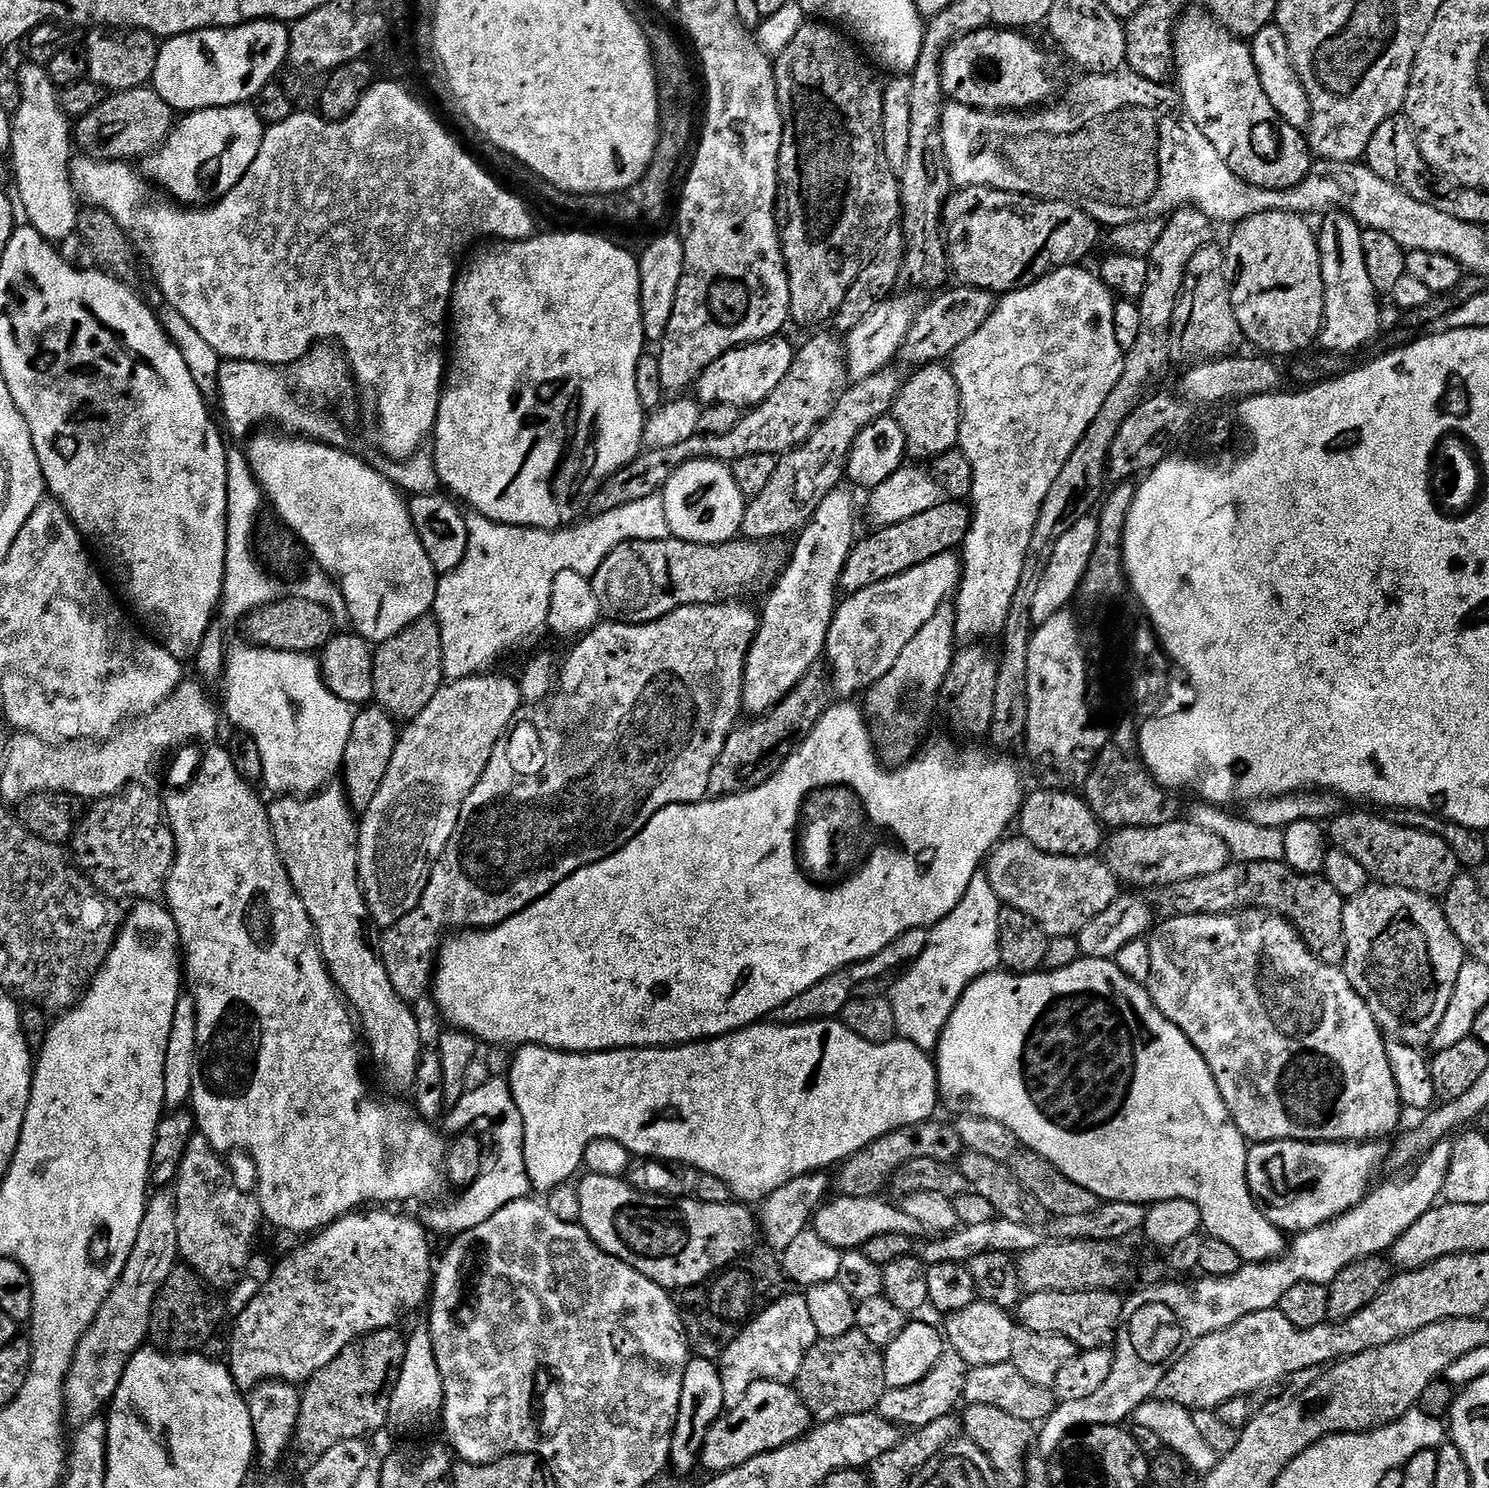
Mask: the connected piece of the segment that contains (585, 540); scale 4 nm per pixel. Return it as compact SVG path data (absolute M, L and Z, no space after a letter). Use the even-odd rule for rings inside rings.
M658 494L597 513L592 518L588 522L570 526L572 536L576 536L575 552L581 555L579 564L573 570L587 578L596 573L598 566L618 545L626 541L665 541L671 535L669 523L666 522L664 500Z

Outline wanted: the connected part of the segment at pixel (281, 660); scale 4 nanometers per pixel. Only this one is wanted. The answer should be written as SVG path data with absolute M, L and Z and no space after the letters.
M243 646L244 648L236 648L227 653L226 656L226 681L228 680L228 693L224 696L224 704L222 702L222 708L223 711L226 713L228 711L228 716L230 719L232 719L232 724L236 728L241 728L242 731L245 732L246 735L249 736L250 739L253 740L254 743L256 743L256 752L258 755L260 755L260 768L262 771L264 771L264 780L266 783L268 783L268 788L272 792L272 794L291 794L293 796L299 796L301 798L305 796L312 795L313 792L319 792L321 788L325 787L329 783L328 780L331 778L332 775L339 773L341 771L342 765L344 763L344 755L346 754L346 742L350 742L350 730L352 729L352 721L354 719L354 708L353 705L347 704L346 702L342 702L342 698L338 697L326 687L324 684L324 677L320 674L320 666L317 660L317 657L315 655L306 653L306 652L279 652L278 650L274 650L273 648L257 648L255 646Z

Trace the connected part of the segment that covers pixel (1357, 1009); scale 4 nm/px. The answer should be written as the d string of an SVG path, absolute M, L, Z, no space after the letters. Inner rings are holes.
M1244 908L1244 909L1243 909L1243 910L1242 910L1242 911L1240 911L1240 912L1219 912L1219 913L1218 913L1218 914L1206 914L1206 915L1205 915L1205 916L1173 916L1173 915L1169 915L1169 916L1168 916L1168 917L1167 917L1167 919L1165 919L1165 920L1168 920L1168 921L1166 921L1166 922L1165 922L1165 924L1160 924L1160 923L1157 923L1157 924L1156 924L1156 925L1155 925L1155 928L1154 928L1154 931L1153 931L1153 932L1152 932L1152 933L1151 933L1151 936L1150 936L1150 939L1149 939L1149 940L1148 940L1148 944L1149 944L1149 948L1150 948L1150 976L1149 976L1149 980L1148 980L1148 982L1147 982L1147 983L1146 983L1146 987L1147 987L1147 990L1148 990L1148 993L1149 993L1149 994L1150 994L1150 998L1151 998L1151 999L1152 999L1152 1001L1153 1001L1153 1002L1154 1002L1154 1006L1158 1006L1158 1010L1159 1010L1159 1011L1160 1011L1160 1012L1161 1012L1161 1013L1162 1013L1162 1014L1163 1014L1163 1016L1164 1016L1164 1017L1165 1017L1165 1018L1166 1018L1166 1019L1168 1019L1168 1020L1169 1020L1169 1021L1170 1021L1170 1022L1174 1022L1174 1026L1178 1026L1178 1030L1182 1030L1182 1034L1186 1034L1186 1038L1190 1038L1190 1042L1191 1042L1191 1043L1192 1043L1192 1044L1193 1044L1193 1046L1195 1046L1195 1048L1196 1048L1196 1049L1197 1049L1197 1050L1198 1050L1198 1054L1202 1054L1202 1058L1206 1058L1206 1066L1210 1066L1210 1074L1214 1074L1214 1082L1218 1082L1218 1094L1222 1094L1222 1102L1226 1102L1226 1110L1230 1110L1230 1114L1231 1114L1231 1115L1232 1115L1232 1117L1233 1117L1233 1118L1234 1118L1234 1122L1235 1122L1235 1123L1236 1123L1236 1125L1237 1125L1237 1126L1238 1126L1238 1130L1239 1130L1239 1131L1240 1131L1240 1132L1241 1132L1241 1133L1242 1133L1242 1135L1243 1135L1243 1136L1244 1136L1244 1139L1245 1139L1245 1140L1247 1140L1247 1141L1249 1141L1249 1142L1255 1142L1255 1143L1257 1143L1257 1144L1264 1144L1264 1143L1265 1143L1265 1142L1266 1142L1266 1141L1268 1141L1268 1140L1292 1140L1292 1130L1290 1130L1290 1124L1288 1124L1288 1120L1286 1120L1286 1114L1284 1114L1284 1112L1280 1112L1280 1110L1278 1110L1278 1107L1277 1107L1277 1108L1274 1108L1274 1106L1272 1106L1272 1108L1270 1108L1270 1104L1268 1104L1268 1090L1272 1090L1272 1096L1274 1096L1274 1088L1276 1088L1276 1078L1278 1078L1278 1072L1280 1072L1280 1068L1282 1068L1282 1066L1284 1066L1284 1062L1286 1062L1286 1060L1288 1060L1288 1062L1292 1062L1292 1064L1294 1064L1294 1066L1296 1066L1296 1064L1300 1064L1300 1076L1302 1076L1302 1078L1300 1078L1300 1080L1310 1080L1310 1088L1314 1088L1314 1098L1318 1098L1318 1140L1324 1140L1324 1106L1326 1106L1326 1134L1336 1134L1336 1142L1372 1142L1372 1141L1375 1141L1375 1140L1376 1140L1376 1139L1377 1139L1377 1138L1380 1138L1380 1137L1376 1137L1376 1136L1384 1136L1384 1135L1386 1135L1386 1134L1387 1134L1387 1132L1392 1132L1392 1131L1394 1131L1394 1130L1395 1130L1395 1128L1396 1128L1396 1127L1398 1127L1398 1126L1399 1126L1399 1124L1400 1124L1400 1112L1402 1112L1402 1105L1401 1105L1401 1103L1400 1103L1400 1098L1399 1098L1399 1094L1398 1094L1398 1087L1396 1087L1396 1086L1395 1086L1395 1080L1394 1080L1394 1076L1393 1076L1393 1075L1392 1075L1392 1073L1391 1073L1391 1072L1390 1072L1390 1066L1389 1066L1389 1064L1388 1064L1388 1062L1387 1062L1387 1056L1386 1056L1386 1050L1385 1050L1385 1043L1386 1043L1386 1040L1385 1040L1385 1037L1384 1037L1384 1036L1382 1036L1382 1035L1381 1035L1381 1033L1380 1033L1380 1025L1379 1025L1379 1023L1378 1023L1378 1020L1377 1020L1377 1019L1376 1019L1376 1018L1375 1018L1375 1017L1373 1017L1373 1016L1372 1016L1372 1008L1371 1008L1371 1007L1370 1007L1370 1004L1369 1004L1369 1001L1368 1001L1368 1000L1367 1000L1367 999L1365 999L1365 997L1364 997L1364 996L1363 996L1363 995L1360 995L1360 994L1359 994L1359 993L1357 993L1357 992L1356 992L1356 990L1355 990L1355 987L1354 987L1354 985L1353 985L1353 984L1352 984L1352 983L1351 983L1351 982L1350 982L1350 981L1348 981L1348 980L1347 980L1347 976L1346 976L1346 974L1345 974L1345 973L1344 973L1344 972L1343 972L1343 971L1341 971L1341 969L1340 969L1340 968L1339 968L1339 967L1336 967L1336 966L1326 966L1326 964L1325 964L1325 961L1323 961L1323 960L1321 960L1321 959L1320 959L1320 957L1319 957L1319 956L1317 956L1317 955L1316 955L1316 953L1315 953L1315 952L1313 952L1313 951L1312 951L1312 949L1311 949L1311 948L1309 948L1309 947L1308 947L1308 945L1307 945L1307 944L1305 944L1305 942L1304 942L1304 940L1303 940L1303 939L1302 939L1302 937L1301 937L1301 936L1299 936L1299 935L1298 935L1298 934L1297 934L1297 932L1296 932L1296 931L1295 931L1295 930L1294 930L1294 929L1293 929L1293 926L1292 926L1292 923L1290 923L1290 921L1288 921L1288 920L1284 920L1284 919L1283 919L1283 918L1282 918L1282 917L1281 917L1281 916L1280 916L1280 915L1279 915L1279 914L1278 914L1278 913L1276 913L1276 912L1267 912L1267 911L1266 911L1266 910L1262 910L1262 909L1261 909L1261 908ZM1300 1048L1308 1048L1308 1050L1306 1050L1306 1052L1304 1052L1304 1054L1308 1054L1308 1056L1306 1056L1306 1058L1302 1058L1302 1060L1300 1060L1300 1058L1296 1058L1296 1060L1292 1060L1292 1058L1288 1058L1288 1056L1290 1056L1290 1052L1294 1052L1294 1050L1300 1050ZM1350 1052L1354 1052L1354 1054L1356 1054L1356 1058L1358 1058L1358 1056L1360 1056L1360 1054L1366 1054L1366 1062L1368 1062L1368 1060L1370 1060L1370 1062L1372 1062L1372 1064L1370 1064L1370 1066L1372 1066L1372 1068L1368 1068L1368 1072L1370 1072L1370 1076L1372 1076L1372 1078L1370 1078L1370 1080L1372 1080L1372 1088L1370 1088L1370 1090L1372 1090L1372 1106L1368 1106L1368 1110L1366 1110L1366 1114L1364 1114L1364 1118L1362 1118L1362 1120L1360 1120L1360 1124L1356 1124L1356 1126L1354 1126L1354 1128L1352 1128L1352 1132L1350 1132L1350 1104L1356 1104L1356 1102L1358 1102L1358 1100L1360 1100L1360 1094L1358 1094L1358 1092L1356 1092L1356 1086L1354 1086L1354 1084L1352 1084L1352 1080L1350 1080L1350 1078L1348 1078L1348 1076L1346 1076L1346 1074L1344 1074L1344 1072L1342 1072L1342 1068L1340 1068L1340 1066L1338 1066L1338 1064L1336 1064L1336 1062L1340 1062L1340 1064L1342 1064L1342 1066L1344 1066L1344 1068L1346 1068L1346 1072L1348 1072L1348 1074L1352 1074L1352 1076L1354 1076L1354 1074L1356 1074L1356 1072L1358 1072L1358 1074L1360 1074L1360 1070L1362 1070L1362 1068L1360 1068L1360 1066L1358 1066L1358 1064L1360 1064L1360 1062L1356 1062L1356 1070L1354 1070L1354 1068L1352 1068L1352 1070L1350 1070L1350 1066L1348 1066L1348 1060L1346 1060L1346 1054L1350 1054Z

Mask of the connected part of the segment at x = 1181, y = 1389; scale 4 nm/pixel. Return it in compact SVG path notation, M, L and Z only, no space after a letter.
M1278 1307L1262 1310L1258 1314L1246 1314L1246 1318L1234 1322L1234 1326L1218 1330L1214 1334L1206 1334L1201 1340L1197 1340L1185 1356L1179 1357L1165 1371L1156 1396L1191 1410L1216 1410L1219 1409L1219 1404L1224 1404L1235 1396L1244 1396L1247 1392L1256 1392L1263 1384L1272 1384L1283 1376L1292 1376L1295 1372L1306 1371L1307 1368L1319 1369L1322 1362L1343 1360L1344 1355L1336 1352L1336 1344L1332 1344L1332 1352L1324 1352L1324 1348L1328 1348L1328 1336L1320 1336L1320 1332L1324 1332L1324 1322L1308 1328L1308 1340L1312 1340L1312 1344L1304 1344L1304 1329L1295 1328L1280 1313Z

